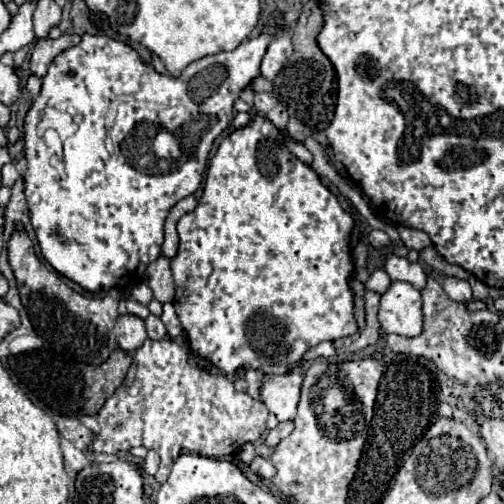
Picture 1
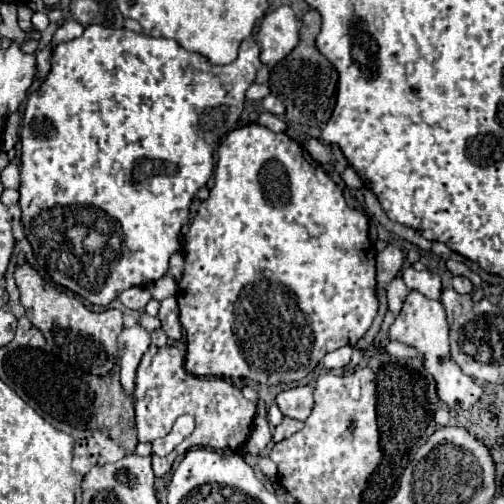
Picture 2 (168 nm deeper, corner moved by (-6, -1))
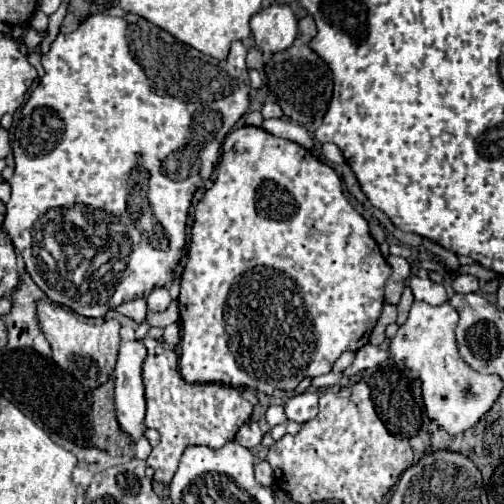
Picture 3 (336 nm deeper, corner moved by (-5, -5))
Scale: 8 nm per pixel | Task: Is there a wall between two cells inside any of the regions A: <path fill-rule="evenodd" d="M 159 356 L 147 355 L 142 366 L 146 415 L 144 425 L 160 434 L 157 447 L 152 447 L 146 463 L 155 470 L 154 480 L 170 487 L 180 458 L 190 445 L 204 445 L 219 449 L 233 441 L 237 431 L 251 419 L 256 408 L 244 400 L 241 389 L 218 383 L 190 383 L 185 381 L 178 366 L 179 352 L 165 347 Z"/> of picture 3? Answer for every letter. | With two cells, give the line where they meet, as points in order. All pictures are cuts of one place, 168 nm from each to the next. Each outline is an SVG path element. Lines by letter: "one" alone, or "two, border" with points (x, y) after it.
A: one

